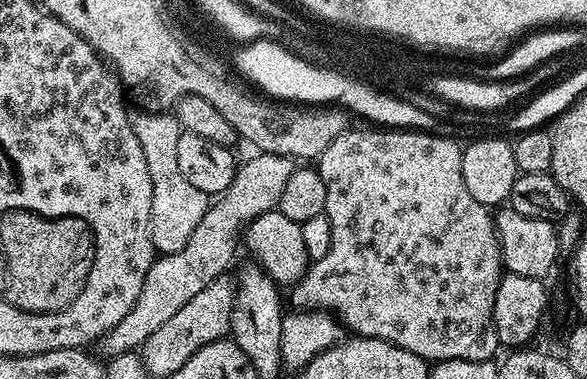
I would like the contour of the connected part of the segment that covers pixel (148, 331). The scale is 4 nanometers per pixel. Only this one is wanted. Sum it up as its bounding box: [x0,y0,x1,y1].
[99,152,295,358]

